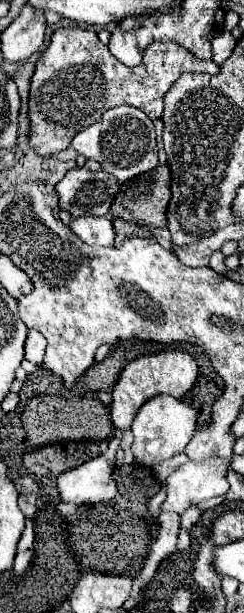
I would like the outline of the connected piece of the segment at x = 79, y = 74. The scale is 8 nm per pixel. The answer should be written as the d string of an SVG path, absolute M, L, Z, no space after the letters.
M57 28L51 36L51 44L35 62L31 76L29 146L41 156L61 152L69 148L71 138L79 130L97 122L105 110L121 104L141 108L151 120L161 118L163 96L185 72L219 74L219 66L213 60L195 58L173 40L161 40L147 46L139 66L127 68L101 44L97 32L85 28Z

